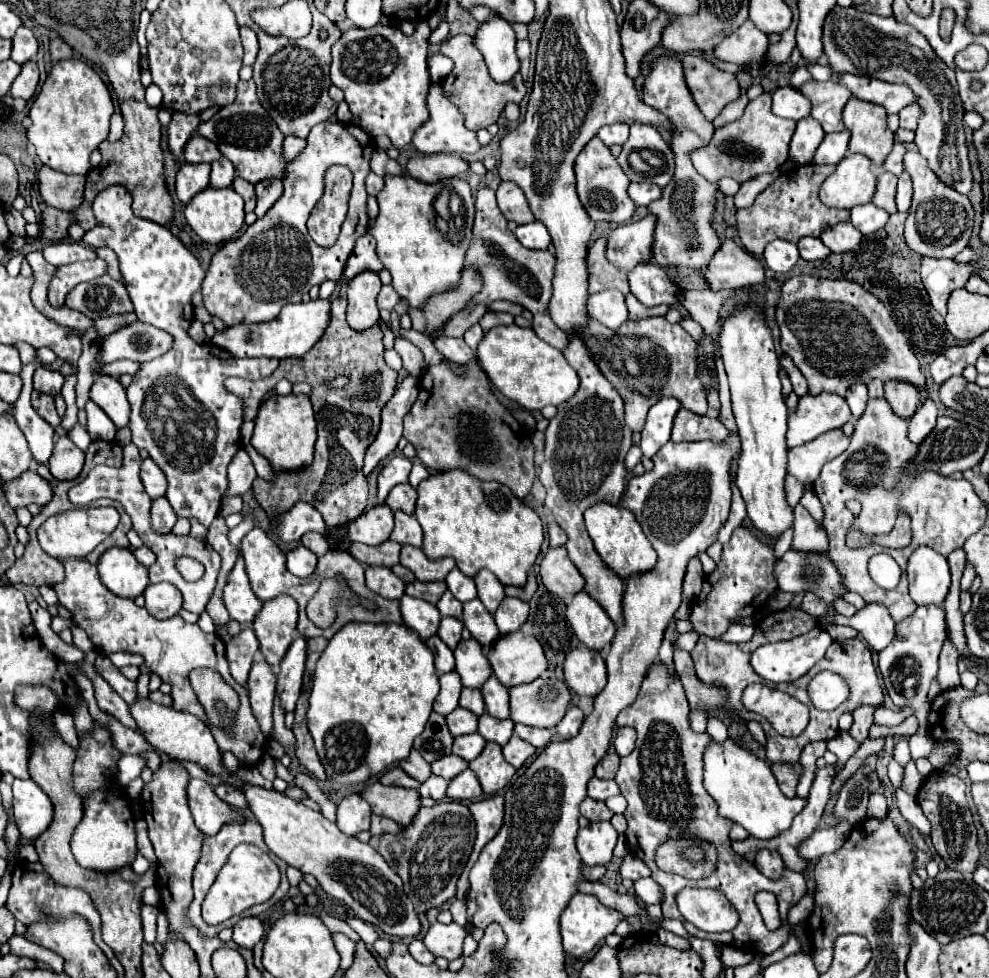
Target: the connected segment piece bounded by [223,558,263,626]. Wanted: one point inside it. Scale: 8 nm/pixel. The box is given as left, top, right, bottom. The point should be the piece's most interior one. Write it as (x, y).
(243, 605)

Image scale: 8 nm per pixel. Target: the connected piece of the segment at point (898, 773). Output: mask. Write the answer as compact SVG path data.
M891 760L891 764L889 764L889 778L891 778L893 790L899 790L901 788L901 778L903 778L903 770L895 760Z

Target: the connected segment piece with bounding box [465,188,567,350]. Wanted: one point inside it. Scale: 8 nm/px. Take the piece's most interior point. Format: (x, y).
(510, 272)

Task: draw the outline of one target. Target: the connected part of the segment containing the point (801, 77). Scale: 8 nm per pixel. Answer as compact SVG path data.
M798 66L794 70L794 72L790 74L790 82L796 88L799 88L805 82L808 82L809 80L812 79L813 79L812 75L809 73L805 66Z

